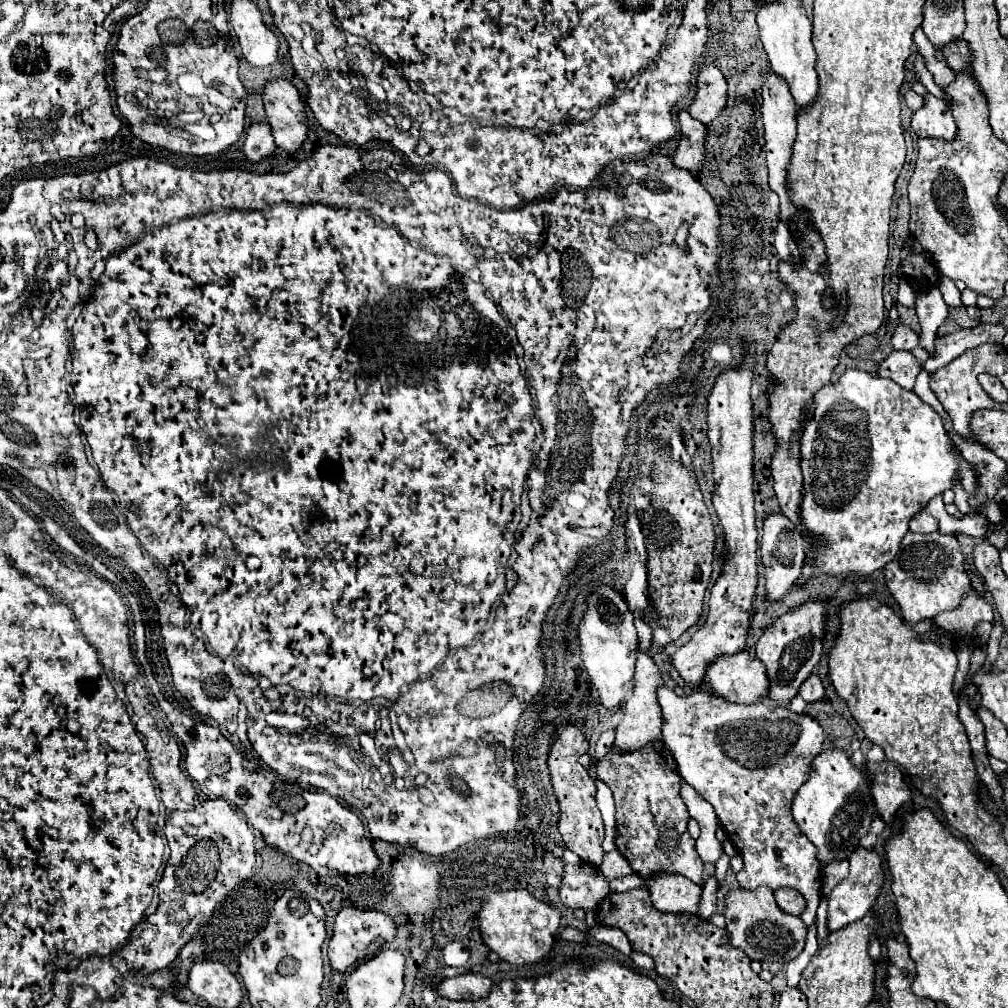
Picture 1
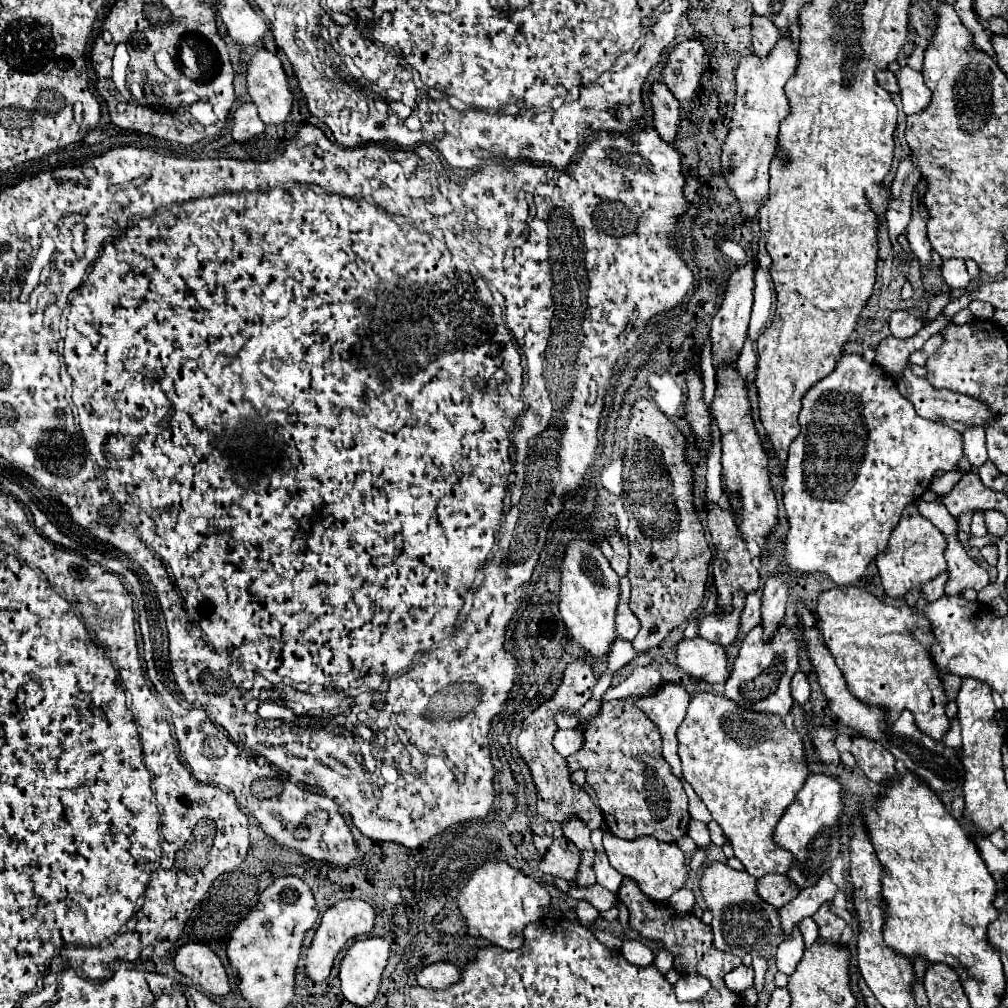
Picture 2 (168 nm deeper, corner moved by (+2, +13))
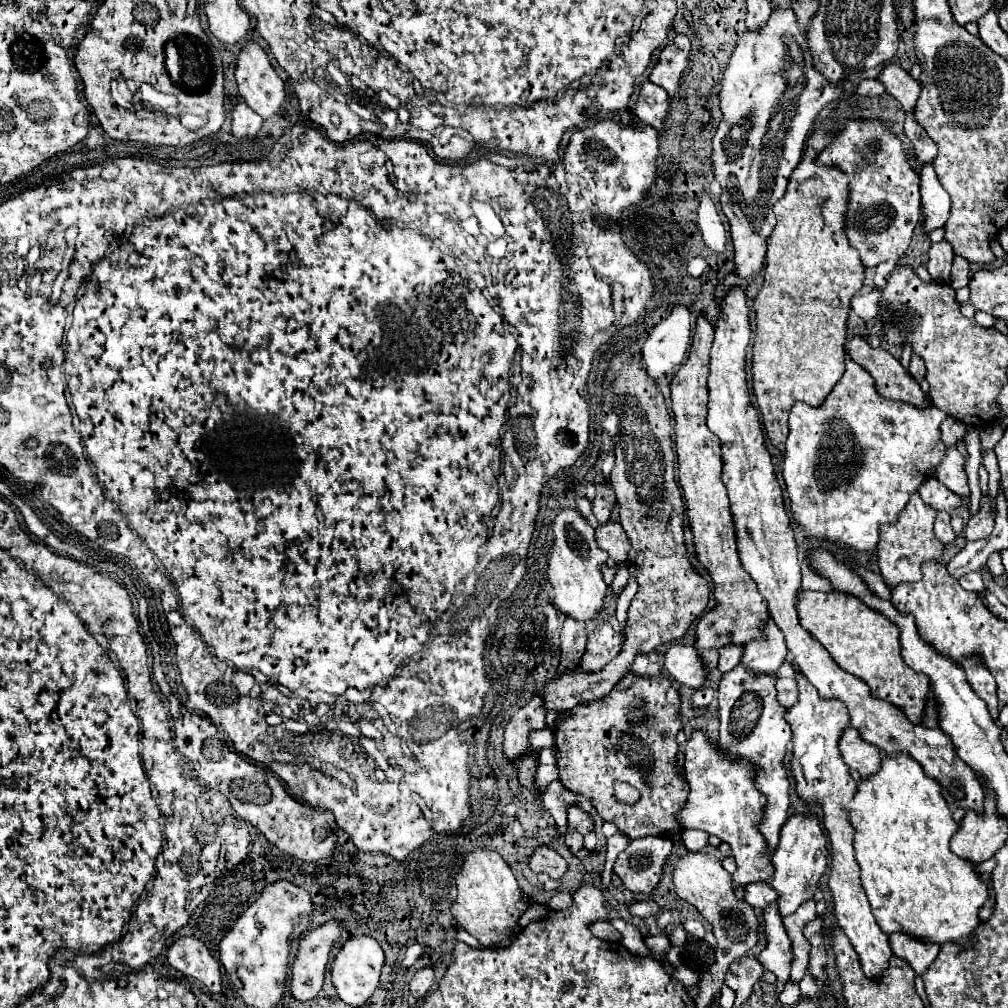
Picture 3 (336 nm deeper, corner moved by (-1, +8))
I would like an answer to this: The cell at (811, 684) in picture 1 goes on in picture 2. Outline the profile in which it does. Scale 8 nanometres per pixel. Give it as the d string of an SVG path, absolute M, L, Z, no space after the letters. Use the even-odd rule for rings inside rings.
M797 671L795 677L791 679L791 697L795 703L799 705L805 705L809 701L809 683L807 683L807 675Z

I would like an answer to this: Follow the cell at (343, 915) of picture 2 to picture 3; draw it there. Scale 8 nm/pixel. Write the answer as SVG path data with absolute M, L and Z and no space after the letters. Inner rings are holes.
M334 918L300 940L298 956L292 964L292 996L296 1000L310 1000L322 990L330 950L344 930L344 922Z

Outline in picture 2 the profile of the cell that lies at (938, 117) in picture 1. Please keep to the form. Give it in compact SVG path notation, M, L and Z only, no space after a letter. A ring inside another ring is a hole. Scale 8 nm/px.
M901 67L895 71L895 77L901 87L901 103L905 115L913 115L923 111L927 103L931 103L931 91L923 83L923 75L911 67Z

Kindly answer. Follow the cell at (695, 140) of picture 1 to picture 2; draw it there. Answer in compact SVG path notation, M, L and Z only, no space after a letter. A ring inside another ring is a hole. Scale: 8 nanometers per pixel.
M653 83L651 89L651 105L653 105L653 123L661 139L673 141L679 125L679 101L667 91L665 83Z

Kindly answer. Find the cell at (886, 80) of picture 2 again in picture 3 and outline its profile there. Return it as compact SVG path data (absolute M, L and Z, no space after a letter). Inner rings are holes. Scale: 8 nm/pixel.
M862 80L856 88L858 96L882 96L886 92L884 84L878 80Z

